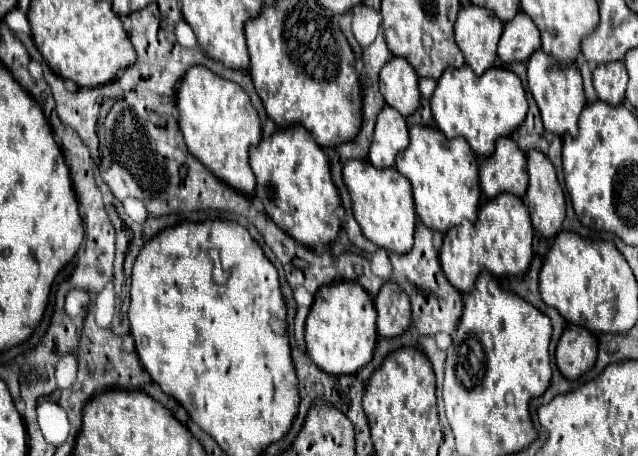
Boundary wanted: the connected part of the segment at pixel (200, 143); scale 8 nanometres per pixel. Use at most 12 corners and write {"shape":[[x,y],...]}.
{"shape":[[203,66],[177,92],[189,152],[251,196],[261,142],[245,90]]}

